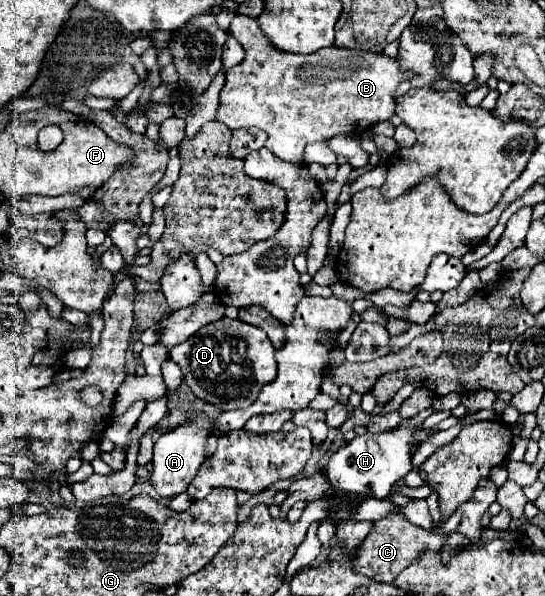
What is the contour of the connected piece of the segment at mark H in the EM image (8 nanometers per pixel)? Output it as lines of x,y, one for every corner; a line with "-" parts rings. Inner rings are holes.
404,420
400,428
384,434
362,434
356,436
352,442
344,444
326,464
324,476
326,480
340,490
354,492
354,494
370,494
374,498
386,498
392,486
402,480
414,466
412,466
412,452
414,446
410,444
412,434
420,428
412,428
410,420

